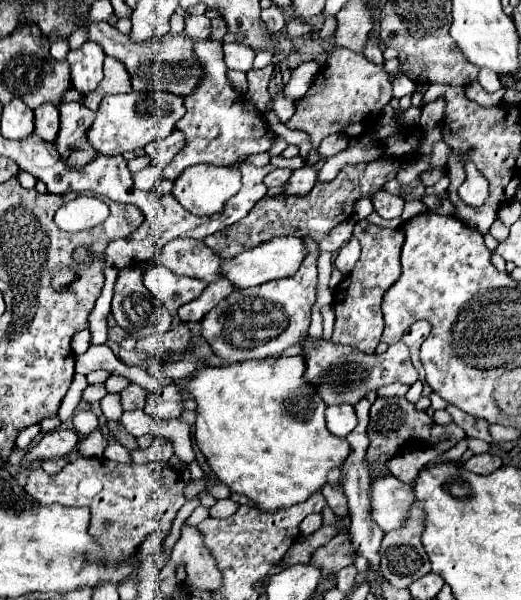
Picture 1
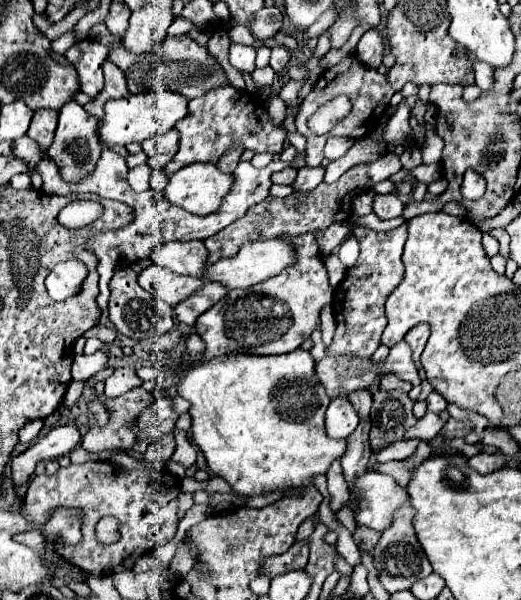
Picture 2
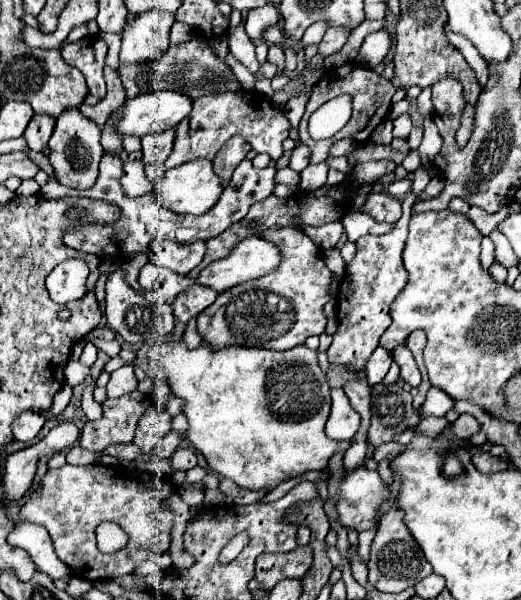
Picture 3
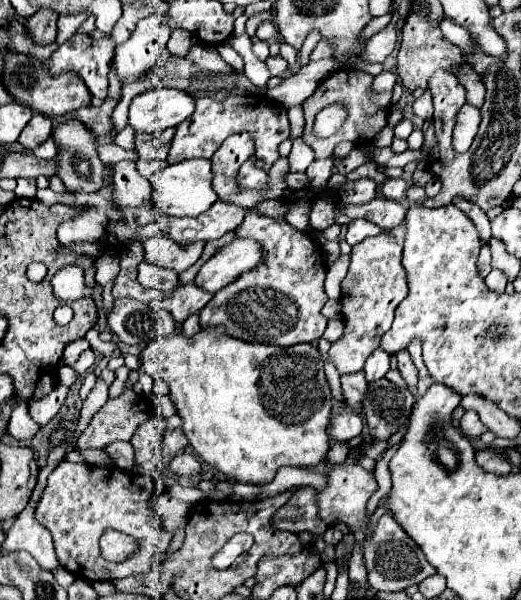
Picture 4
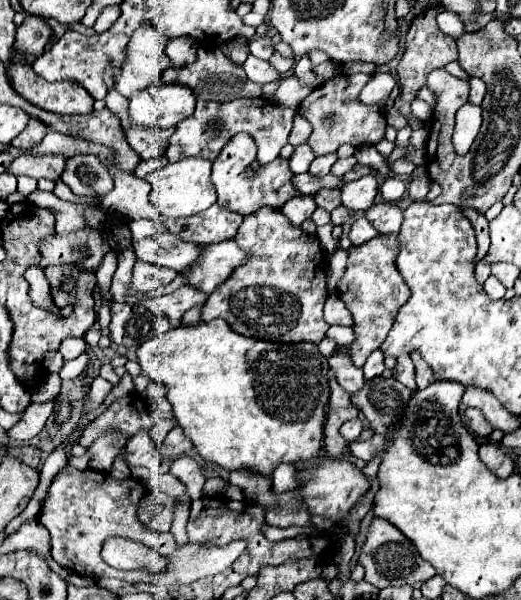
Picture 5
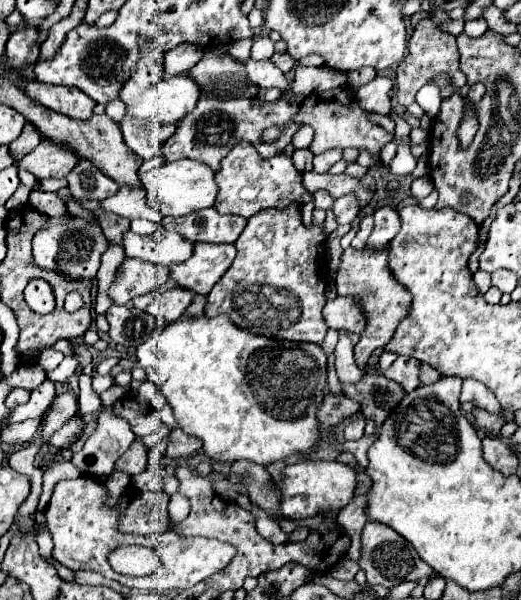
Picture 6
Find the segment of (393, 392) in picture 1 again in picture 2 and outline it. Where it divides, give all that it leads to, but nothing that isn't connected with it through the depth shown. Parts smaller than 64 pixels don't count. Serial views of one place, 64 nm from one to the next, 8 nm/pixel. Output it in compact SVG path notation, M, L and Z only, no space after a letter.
M388 374L388 376L382 376L380 388L382 388L382 390L394 390L394 388L404 388L404 390L408 392L408 388L412 388L412 386L408 386L406 382L402 382L402 380L398 378L398 376L394 376L394 374Z

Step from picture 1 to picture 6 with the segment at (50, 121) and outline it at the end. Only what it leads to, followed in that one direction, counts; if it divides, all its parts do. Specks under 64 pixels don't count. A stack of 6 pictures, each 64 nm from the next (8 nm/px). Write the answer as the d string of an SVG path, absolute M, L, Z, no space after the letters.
M26 124L22 134L8 146L10 156L16 160L20 160L20 156L26 156L28 152L32 152L32 148L36 148L36 144L40 144L40 132L36 132L36 128L32 128L32 124Z

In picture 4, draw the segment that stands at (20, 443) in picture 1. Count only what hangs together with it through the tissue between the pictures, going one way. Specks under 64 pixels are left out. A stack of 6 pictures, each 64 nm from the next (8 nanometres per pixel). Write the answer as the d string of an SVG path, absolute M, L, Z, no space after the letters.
M22 400L12 402L12 416L8 422L8 432L18 440L28 440L38 432L38 424L32 422L32 418L28 416L28 404L24 404Z

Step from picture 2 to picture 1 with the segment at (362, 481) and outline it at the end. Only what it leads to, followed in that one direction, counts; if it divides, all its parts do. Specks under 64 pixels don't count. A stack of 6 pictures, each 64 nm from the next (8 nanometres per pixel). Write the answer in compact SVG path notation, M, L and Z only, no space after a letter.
M374 474L370 484L370 516L384 530L396 530L410 506L414 504L414 490L390 474Z

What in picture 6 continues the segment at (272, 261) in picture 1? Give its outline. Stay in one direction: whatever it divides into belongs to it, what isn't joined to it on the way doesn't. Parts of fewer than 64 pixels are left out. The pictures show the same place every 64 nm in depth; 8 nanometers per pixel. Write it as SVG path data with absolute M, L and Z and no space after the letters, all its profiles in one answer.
M194 244L194 252L184 264L168 266L168 276L180 288L208 294L228 270L234 256L234 244Z

